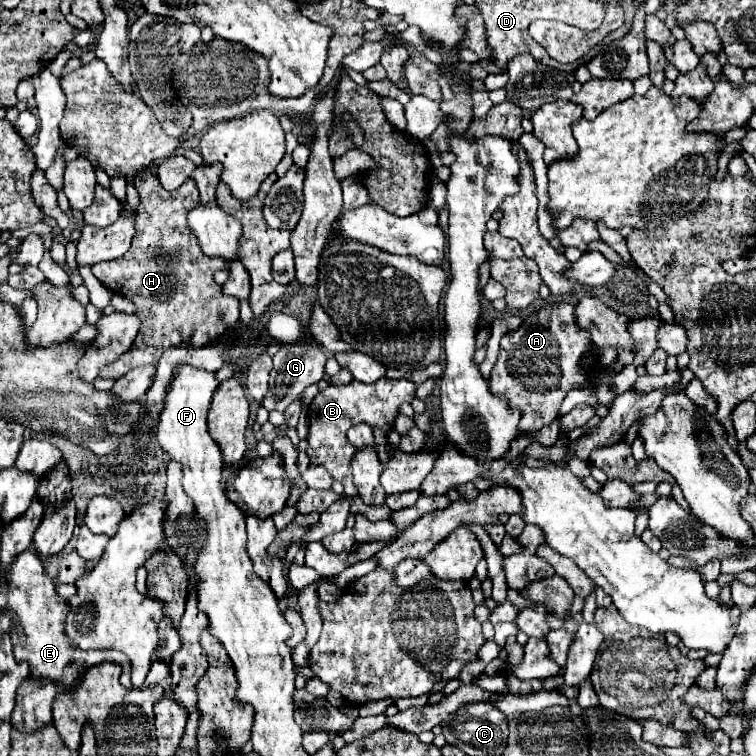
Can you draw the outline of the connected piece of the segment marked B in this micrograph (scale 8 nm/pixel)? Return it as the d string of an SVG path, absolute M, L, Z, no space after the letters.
M383 377L371 385L351 381L349 385L331 385L325 391L319 391L317 397L309 405L309 457L311 465L323 465L333 479L337 479L343 485L347 483L349 491L350 482L353 483L353 477L350 469L352 454L356 448L347 439L349 425L359 425L367 423L373 429L383 429L391 431L395 427L395 419L399 415L401 403L411 403L415 397L415 385L409 379L389 379Z

